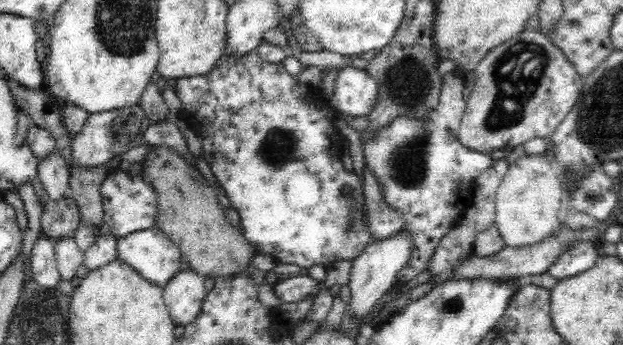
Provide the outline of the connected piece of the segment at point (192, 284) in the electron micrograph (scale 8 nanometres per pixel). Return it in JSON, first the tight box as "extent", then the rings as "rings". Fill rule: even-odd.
{"extent":[162,269,205,325],"rings":[[[192,269],[179,271],[163,288],[162,298],[176,325],[195,321],[205,299],[204,277]]]}

